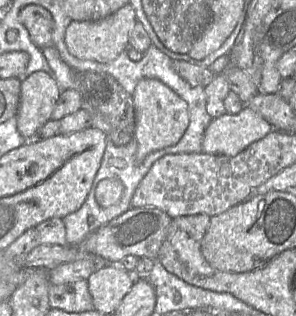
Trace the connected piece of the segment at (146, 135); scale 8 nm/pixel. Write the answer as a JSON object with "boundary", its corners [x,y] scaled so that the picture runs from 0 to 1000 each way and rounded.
{"boundary":[[[520,247],[473,253],[446,297],[456,354],[453,437],[463,446],[459,519],[510,481],[591,459],[639,392],[632,326],[578,278]]]}

